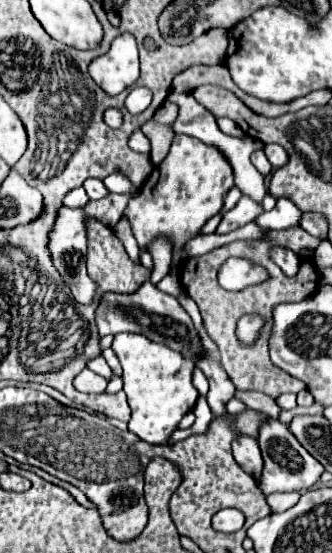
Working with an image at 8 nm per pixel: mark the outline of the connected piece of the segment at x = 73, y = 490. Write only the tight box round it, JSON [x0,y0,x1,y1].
[48,476,94,508]

